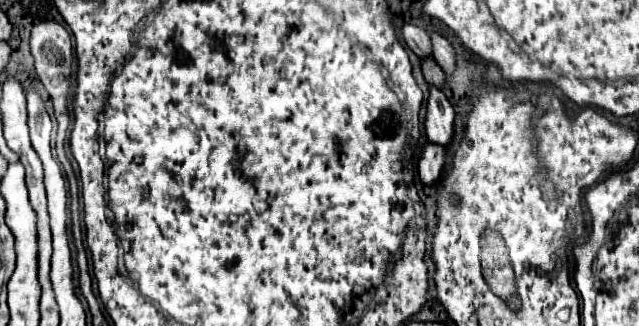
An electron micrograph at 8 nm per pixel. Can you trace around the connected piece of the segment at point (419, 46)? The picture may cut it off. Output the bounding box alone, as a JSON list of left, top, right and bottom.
[402,24,432,58]

